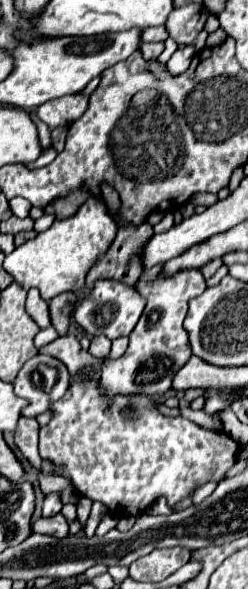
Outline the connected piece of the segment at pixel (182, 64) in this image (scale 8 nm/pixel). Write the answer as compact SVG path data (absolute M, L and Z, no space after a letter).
M193 45L179 48L166 63L168 71L172 75L179 75L183 73L190 66L195 54L196 50Z

